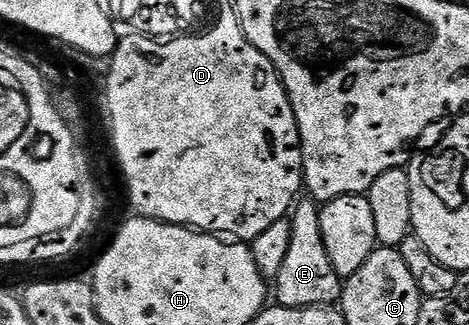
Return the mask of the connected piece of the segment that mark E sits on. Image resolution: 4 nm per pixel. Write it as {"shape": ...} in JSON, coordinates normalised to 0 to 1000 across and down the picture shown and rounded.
{"shape":[[[640,618],[618,649],[616,775],[599,812],[599,837],[591,837],[582,858],[582,917],[593,938],[616,948],[712,945],[731,902],[731,868],[719,849],[710,812],[701,812],[701,775],[693,775],[693,738],[684,738],[682,637],[670,618],[652,618]]]}

